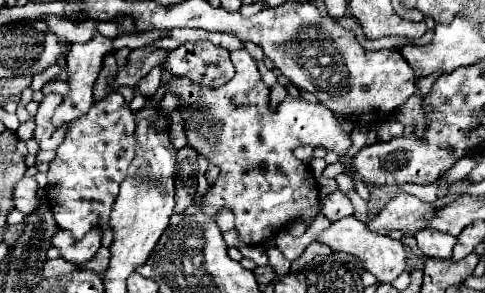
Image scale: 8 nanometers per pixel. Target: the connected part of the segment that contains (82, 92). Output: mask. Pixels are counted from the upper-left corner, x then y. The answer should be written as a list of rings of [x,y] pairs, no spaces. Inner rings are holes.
[[[97,30],[93,32],[93,38],[89,42],[83,42],[83,44],[73,44],[69,54],[67,54],[67,72],[69,72],[69,96],[63,98],[63,104],[55,110],[53,114],[53,124],[55,126],[63,126],[63,124],[69,124],[73,122],[75,118],[79,118],[81,114],[87,114],[87,110],[91,108],[93,104],[93,84],[101,72],[101,62],[103,62],[103,56],[123,47],[127,47],[131,50],[141,48],[145,45],[151,44],[153,40],[157,38],[163,38],[167,32],[165,30],[153,30],[153,32],[139,32],[137,34],[123,34],[117,38],[105,38],[103,34],[99,34]]]

